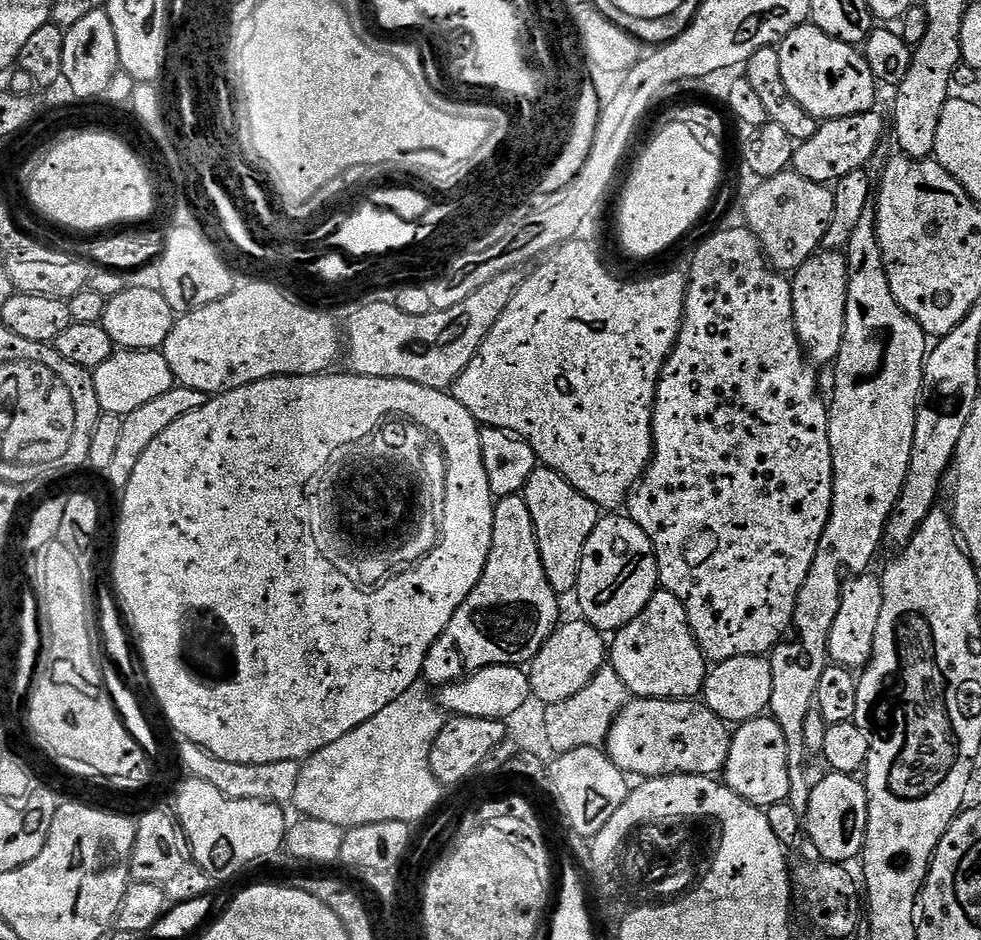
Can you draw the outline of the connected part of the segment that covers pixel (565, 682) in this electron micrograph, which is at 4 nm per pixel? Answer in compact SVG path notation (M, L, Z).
M575 618L569 624L561 623L556 631L552 633L552 637L544 643L538 650L536 657L531 660L530 667L527 669L528 681L532 687L532 696L540 699L541 705L557 704L558 702L566 702L566 698L574 698L574 694L578 694L578 690L582 690L582 686L586 686L601 668L606 664L606 640L599 630L593 624L588 623L583 618Z

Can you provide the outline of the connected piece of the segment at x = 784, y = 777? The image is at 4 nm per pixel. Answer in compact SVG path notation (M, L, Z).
M767 715L757 716L754 720L748 720L745 724L739 725L731 737L727 764L722 771L723 778L728 779L727 787L741 801L757 806L769 806L787 801L788 799L788 747L786 738L778 726L778 722Z

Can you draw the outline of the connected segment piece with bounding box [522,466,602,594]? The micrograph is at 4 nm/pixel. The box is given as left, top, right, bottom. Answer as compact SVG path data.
M538 466L530 474L523 493L526 506L530 506L530 518L534 518L534 534L538 538L538 554L542 554L542 570L546 570L546 582L557 594L575 593L578 574L582 566L582 550L590 542L590 534L602 518L601 509L596 507L586 494L578 494L562 474Z

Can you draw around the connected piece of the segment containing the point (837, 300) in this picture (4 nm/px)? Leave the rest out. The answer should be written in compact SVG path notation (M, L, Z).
M819 251L791 273L794 326L809 361L831 365L842 350L846 334L848 257L844 252Z

